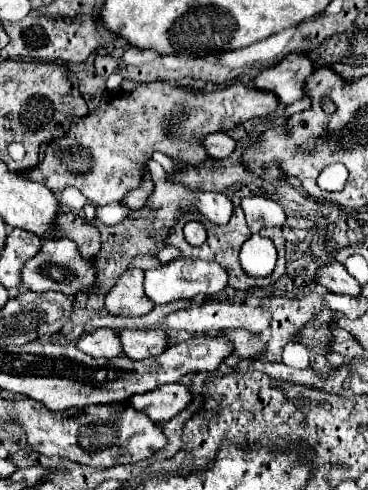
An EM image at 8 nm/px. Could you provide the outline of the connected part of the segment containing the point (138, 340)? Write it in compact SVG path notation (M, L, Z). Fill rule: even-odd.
M122 330L120 340L124 354L132 360L158 356L168 348L166 330Z

